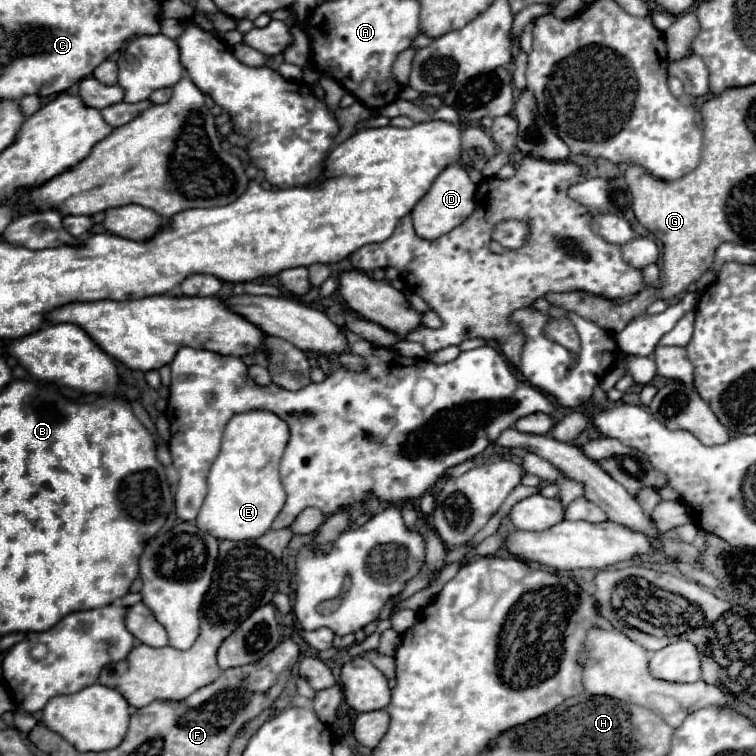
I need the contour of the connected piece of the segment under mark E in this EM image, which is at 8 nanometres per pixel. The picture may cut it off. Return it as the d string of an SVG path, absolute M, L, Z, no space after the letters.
M259 410L259 412L233 416L223 432L221 452L215 458L207 476L209 490L195 518L195 524L199 526L199 530L209 532L217 540L247 540L247 538L259 538L259 534L265 534L271 528L271 522L281 512L285 502L285 490L279 480L279 460L283 456L287 442L289 442L289 426L271 412Z

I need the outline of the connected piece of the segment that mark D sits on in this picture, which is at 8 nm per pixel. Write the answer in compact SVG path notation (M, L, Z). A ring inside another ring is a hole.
M461 164L447 166L411 212L415 234L423 240L435 240L463 224L475 210L475 190L477 186L469 180L467 170Z

